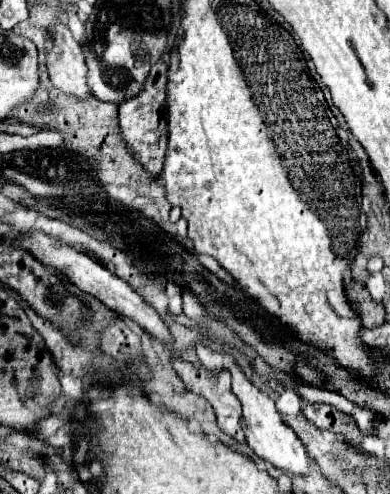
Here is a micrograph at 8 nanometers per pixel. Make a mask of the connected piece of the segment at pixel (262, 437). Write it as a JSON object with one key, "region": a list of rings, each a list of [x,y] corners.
{"region":[[[203,343],[197,345],[197,357],[201,359],[201,363],[209,369],[221,369],[221,367],[227,367],[233,375],[233,393],[237,395],[237,399],[241,401],[243,405],[243,417],[245,417],[245,431],[247,431],[247,445],[267,463],[271,463],[275,469],[283,471],[283,473],[293,473],[293,475],[309,475],[309,469],[311,469],[311,463],[309,463],[309,455],[303,447],[303,443],[299,441],[299,437],[295,435],[295,431],[291,427],[287,427],[281,419],[281,415],[277,413],[275,409],[275,403],[271,397],[267,397],[265,393],[261,393],[251,381],[245,379],[245,375],[239,371],[239,367],[235,365],[235,359],[229,357],[229,355],[219,355],[219,353],[213,353],[211,349],[207,349]]]}

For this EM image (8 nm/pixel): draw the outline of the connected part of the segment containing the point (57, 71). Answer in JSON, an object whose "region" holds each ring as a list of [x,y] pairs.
{"region":[[[57,25],[51,33],[51,49],[47,57],[51,83],[77,99],[91,97],[87,85],[87,65],[81,45],[71,37],[71,31],[65,25]]]}

